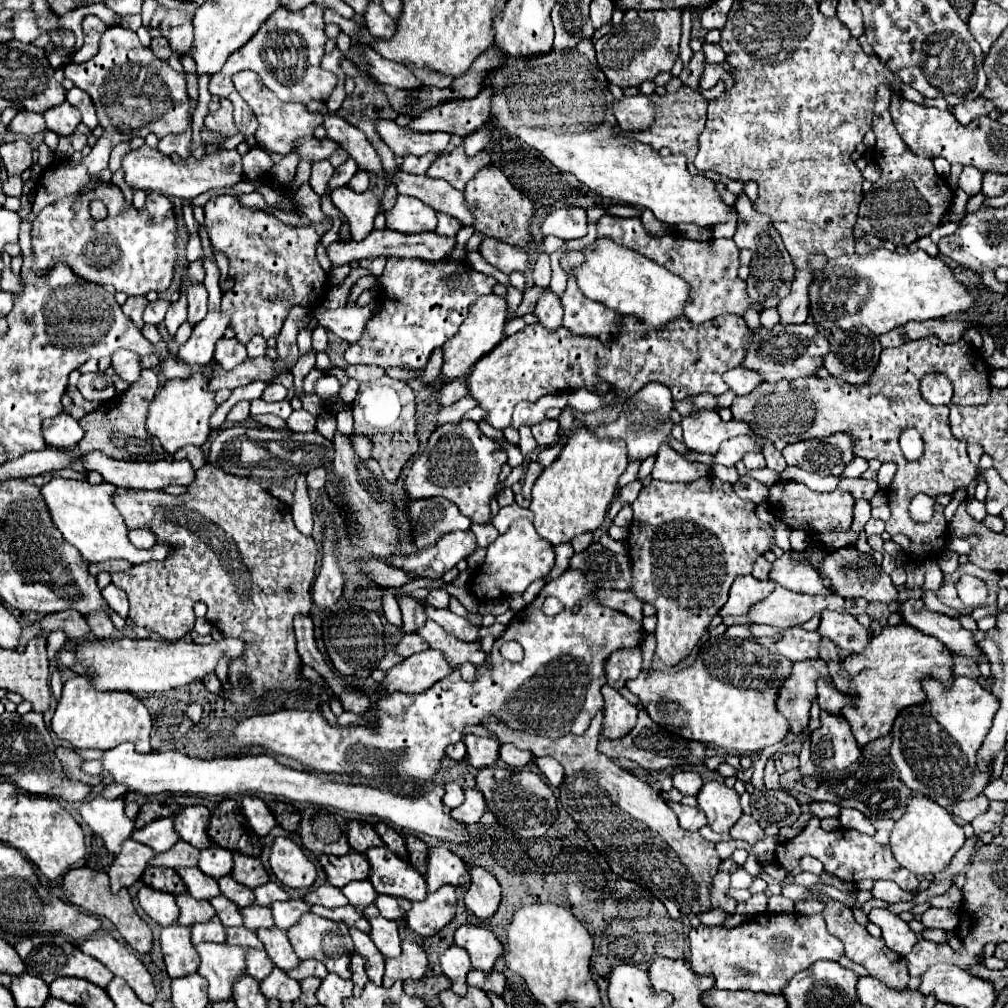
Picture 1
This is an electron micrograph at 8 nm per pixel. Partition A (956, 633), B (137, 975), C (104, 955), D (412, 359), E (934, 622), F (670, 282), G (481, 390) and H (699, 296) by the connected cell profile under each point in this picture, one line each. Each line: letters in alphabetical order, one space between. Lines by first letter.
A E
B C
D
F
G
H

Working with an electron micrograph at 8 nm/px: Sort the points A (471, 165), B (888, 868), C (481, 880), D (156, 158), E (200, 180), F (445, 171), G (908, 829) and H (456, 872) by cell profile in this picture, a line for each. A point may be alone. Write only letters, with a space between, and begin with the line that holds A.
A F
B
C
D E
G
H

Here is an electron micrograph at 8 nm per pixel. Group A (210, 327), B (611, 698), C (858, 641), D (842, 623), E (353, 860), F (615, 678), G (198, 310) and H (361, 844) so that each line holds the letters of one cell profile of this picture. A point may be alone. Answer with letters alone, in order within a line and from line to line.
A
B
C D
E
F
G
H

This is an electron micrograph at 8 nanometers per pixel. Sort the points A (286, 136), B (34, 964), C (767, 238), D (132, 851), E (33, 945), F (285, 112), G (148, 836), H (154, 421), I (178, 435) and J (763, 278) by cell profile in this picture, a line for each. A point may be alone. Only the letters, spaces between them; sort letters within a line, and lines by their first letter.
A F
B E
C J
D
G
H I

